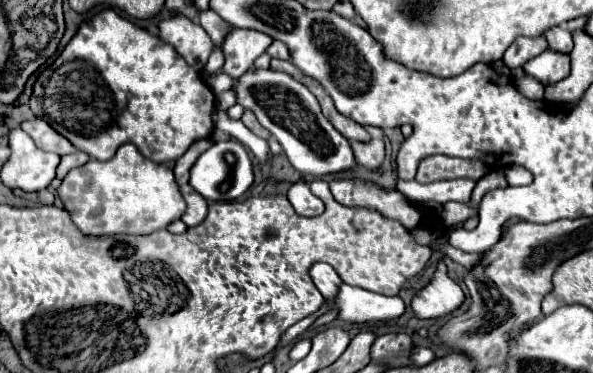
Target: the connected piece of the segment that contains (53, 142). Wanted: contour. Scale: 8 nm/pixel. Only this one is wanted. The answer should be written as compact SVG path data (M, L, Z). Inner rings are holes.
M34 117L32 121L24 121L20 125L32 139L34 143L44 149L44 151L54 151L58 155L66 155L66 153L74 153L76 149L66 141L66 137L60 137L42 117Z

